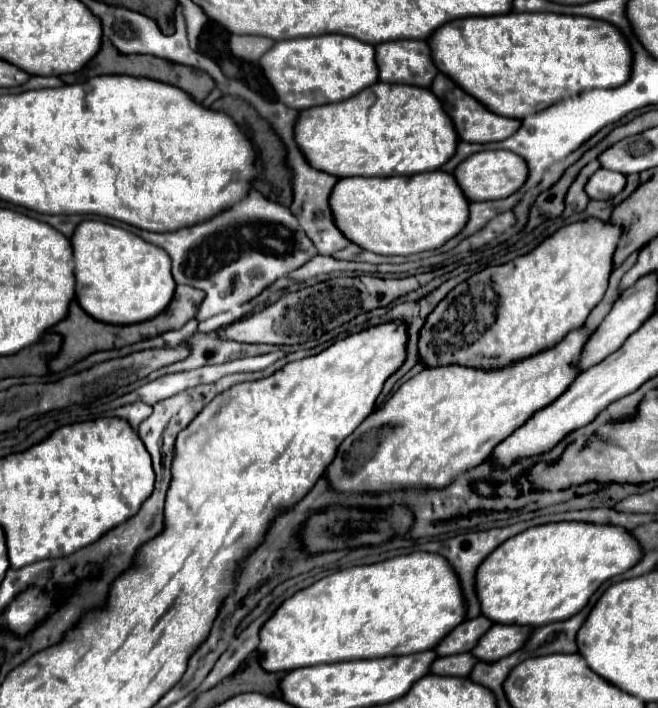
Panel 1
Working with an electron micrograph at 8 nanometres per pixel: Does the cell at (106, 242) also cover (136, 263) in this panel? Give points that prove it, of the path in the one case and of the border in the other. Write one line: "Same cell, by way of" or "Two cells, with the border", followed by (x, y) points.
Same cell, by way of (125, 274)

